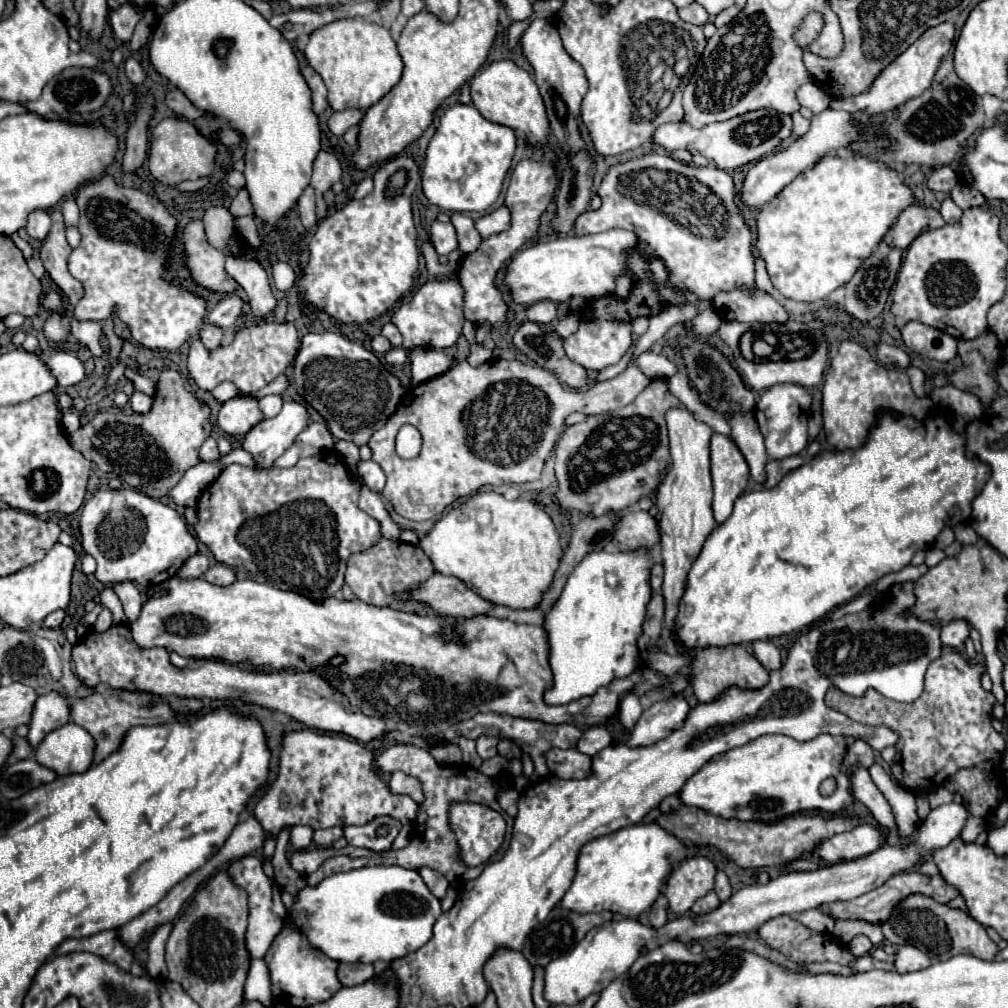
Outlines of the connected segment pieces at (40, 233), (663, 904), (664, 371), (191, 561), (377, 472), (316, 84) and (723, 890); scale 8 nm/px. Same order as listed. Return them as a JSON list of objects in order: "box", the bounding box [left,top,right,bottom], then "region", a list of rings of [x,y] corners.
[{"box":[25,209,51,241],"region":[[[37,209],[35,213],[29,213],[25,229],[27,229],[29,237],[43,241],[47,237],[49,229],[51,229],[51,217],[49,217],[49,213],[41,211],[41,209]]]},{"box":[649,891,667,927],"region":[[[661,891],[661,895],[657,897],[657,901],[653,903],[651,907],[651,913],[649,913],[649,925],[651,927],[661,927],[667,923],[667,899]]]},{"box":[637,353,677,379],"region":[[[641,353],[637,359],[637,367],[649,377],[649,379],[667,379],[677,373],[677,365],[671,363],[667,357],[657,353]]]},{"box":[177,553,209,579],"region":[[[195,553],[193,557],[189,557],[189,559],[185,561],[185,565],[181,567],[181,571],[179,571],[177,575],[183,577],[183,579],[203,577],[203,575],[207,573],[207,569],[209,569],[209,559],[207,559],[205,555],[201,555],[201,553]]]},{"box":[357,459,385,493],"region":[[[369,459],[369,461],[363,461],[363,463],[357,463],[357,473],[369,489],[381,493],[381,489],[385,487],[385,473],[375,461]]]},{"box":[301,65,327,113],"region":[[[309,65],[303,67],[301,73],[303,73],[303,77],[309,83],[311,93],[313,93],[313,111],[321,113],[327,107],[327,87],[325,87],[323,79],[319,77],[319,73],[315,73],[315,69],[311,69]]]},{"box":[715,871,731,901],"region":[[[717,871],[717,875],[715,875],[715,893],[721,901],[727,901],[731,897],[731,885],[723,871]]]}]

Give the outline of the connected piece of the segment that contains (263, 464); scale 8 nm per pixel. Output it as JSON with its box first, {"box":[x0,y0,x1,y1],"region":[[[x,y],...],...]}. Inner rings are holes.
{"box":[241,401,309,469],"region":[[[297,401],[283,403],[277,417],[255,425],[243,439],[241,447],[253,455],[255,469],[273,467],[275,459],[293,443],[293,439],[307,427],[309,413]]]}

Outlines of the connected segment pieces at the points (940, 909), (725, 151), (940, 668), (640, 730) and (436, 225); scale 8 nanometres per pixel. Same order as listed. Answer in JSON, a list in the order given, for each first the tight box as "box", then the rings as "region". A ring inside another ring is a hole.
[{"box":[885,893,997,961],"region":[[[915,893],[911,897],[905,897],[891,913],[889,917],[891,931],[885,931],[887,939],[895,943],[895,937],[899,937],[905,945],[915,945],[923,949],[931,961],[947,961],[953,955],[969,953],[979,959],[991,961],[997,953],[997,945],[989,939],[985,927],[977,923],[967,911],[961,909],[951,909],[943,903],[937,903],[931,897],[923,897],[921,893]],[[949,937],[951,937],[951,949],[949,949]]]},{"box":[653,109,793,171],"region":[[[757,109],[757,111],[745,113],[743,117],[735,117],[735,119],[723,121],[723,123],[711,123],[701,129],[693,129],[683,121],[667,123],[667,125],[661,125],[659,129],[655,129],[653,143],[655,143],[655,147],[661,147],[667,153],[673,153],[677,149],[685,149],[689,153],[699,153],[699,155],[715,161],[719,169],[731,171],[731,169],[739,169],[743,165],[751,165],[751,163],[759,161],[761,157],[771,155],[783,139],[791,137],[791,133],[793,133],[793,123],[791,123],[789,115],[775,113],[773,109]]]},{"box":[825,649,1005,793],"region":[[[943,649],[941,657],[935,659],[925,673],[923,695],[913,703],[897,703],[897,701],[891,701],[891,699],[879,695],[877,691],[869,689],[863,697],[855,699],[853,711],[851,711],[851,695],[845,695],[843,691],[839,691],[835,687],[829,689],[825,701],[831,709],[837,709],[849,717],[853,713],[853,717],[857,717],[859,723],[867,723],[867,725],[875,723],[875,725],[887,725],[887,727],[895,729],[899,733],[899,741],[895,745],[895,749],[897,749],[895,759],[891,761],[893,778],[901,787],[905,787],[911,793],[929,793],[929,791],[941,787],[941,783],[945,783],[949,777],[953,777],[959,769],[975,767],[989,759],[1001,759],[1001,755],[1005,751],[1005,739],[991,725],[991,707],[995,703],[995,697],[993,697],[993,693],[983,691],[981,675],[983,675],[983,665],[971,665],[959,653],[955,653],[951,649]]]},{"box":[627,695,691,747],"region":[[[681,695],[653,703],[647,711],[643,711],[639,723],[629,735],[627,745],[641,747],[657,743],[659,739],[667,737],[671,731],[683,727],[689,709],[691,709],[689,703]]]},{"box":[429,221,457,255],"region":[[[433,221],[429,227],[429,233],[431,233],[431,243],[433,243],[437,255],[449,255],[451,251],[457,249],[455,227],[451,223]]]}]

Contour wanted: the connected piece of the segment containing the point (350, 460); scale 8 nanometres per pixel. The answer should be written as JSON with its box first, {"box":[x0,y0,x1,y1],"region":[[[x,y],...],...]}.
{"box":[335,441,359,465],"region":[[[335,441],[335,451],[347,465],[355,465],[359,461],[359,449],[349,441]]]}

